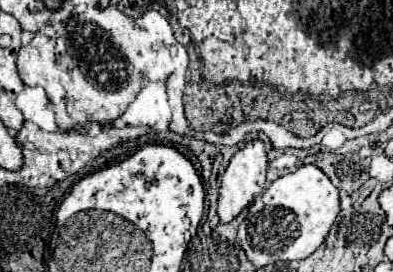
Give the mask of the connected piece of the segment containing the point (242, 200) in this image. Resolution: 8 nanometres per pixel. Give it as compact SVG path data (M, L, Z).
M249 140L239 152L233 154L233 158L223 174L221 188L219 188L217 214L219 214L221 222L231 222L265 188L267 168L269 168L269 162L267 162L267 150L265 150L263 140Z

